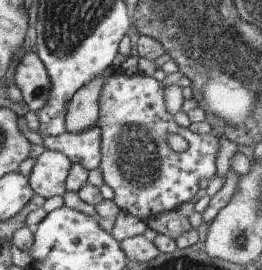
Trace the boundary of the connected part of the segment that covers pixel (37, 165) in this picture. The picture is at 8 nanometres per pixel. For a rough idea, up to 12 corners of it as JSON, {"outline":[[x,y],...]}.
{"outline":[[45,148],[27,179],[43,199],[61,197],[70,161]]}

